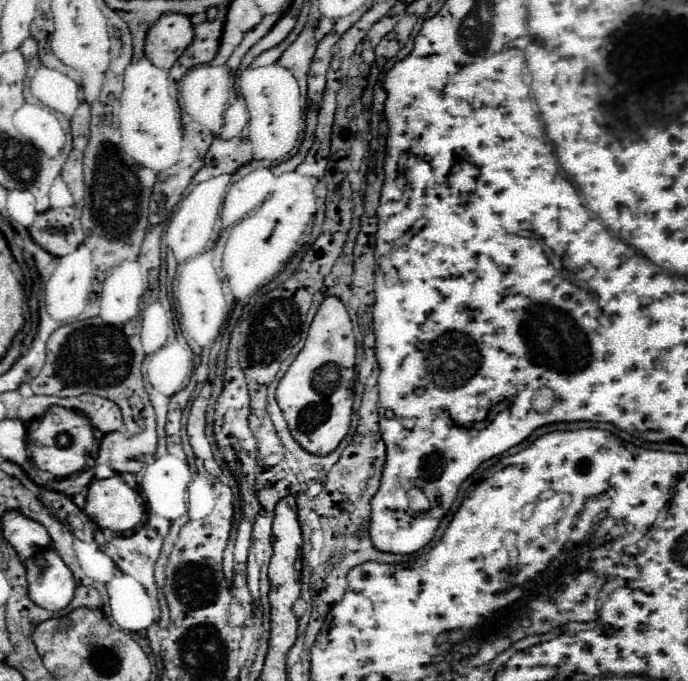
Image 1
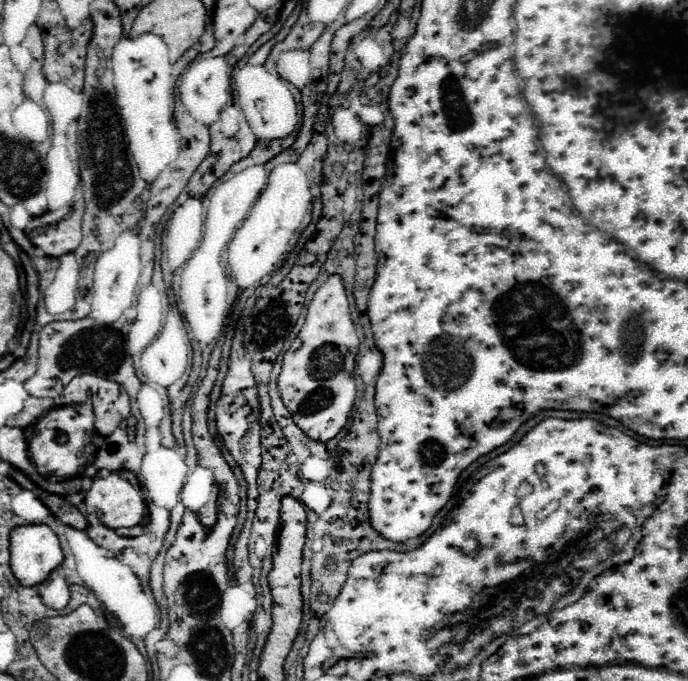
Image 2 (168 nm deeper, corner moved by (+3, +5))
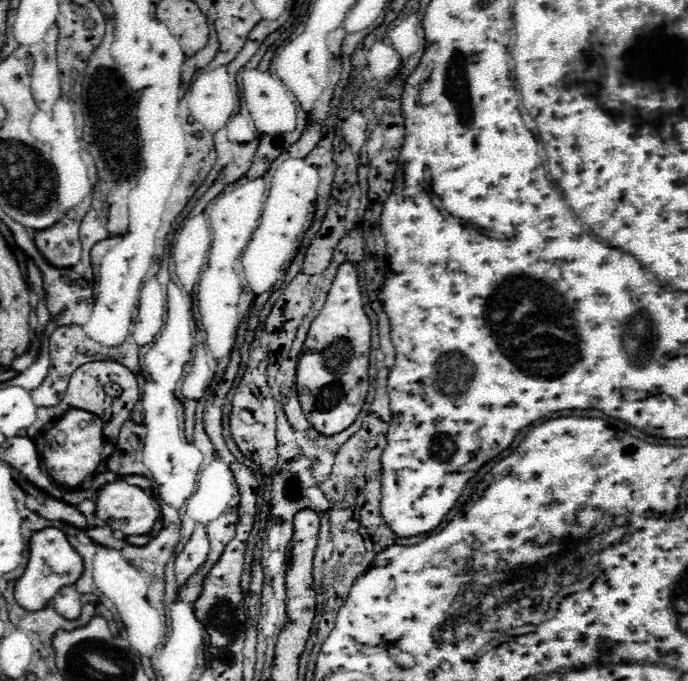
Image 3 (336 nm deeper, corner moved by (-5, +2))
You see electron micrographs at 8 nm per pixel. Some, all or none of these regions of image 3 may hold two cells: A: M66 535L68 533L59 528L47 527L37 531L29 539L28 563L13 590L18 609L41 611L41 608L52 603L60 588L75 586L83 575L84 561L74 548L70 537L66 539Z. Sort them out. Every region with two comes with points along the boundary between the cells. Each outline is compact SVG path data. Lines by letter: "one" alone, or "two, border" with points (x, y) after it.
A: one

